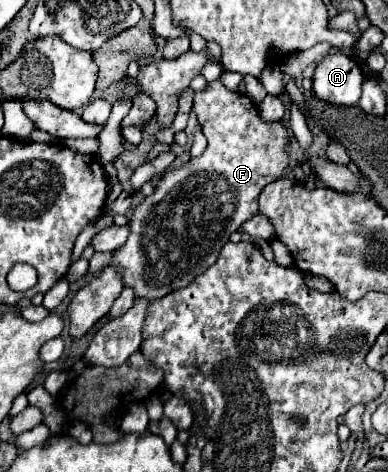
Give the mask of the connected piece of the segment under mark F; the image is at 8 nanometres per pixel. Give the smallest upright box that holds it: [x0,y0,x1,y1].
[110,78,290,302]

